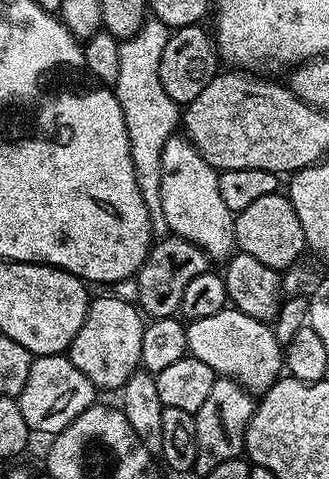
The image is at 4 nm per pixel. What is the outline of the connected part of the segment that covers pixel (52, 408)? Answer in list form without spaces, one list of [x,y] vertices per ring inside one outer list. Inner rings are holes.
[[[55,353],[45,357],[33,356],[30,375],[26,375],[26,387],[22,387],[19,395],[22,419],[26,419],[26,427],[33,434],[48,433],[55,435],[61,433],[82,411],[89,409],[97,400],[96,386],[74,367],[74,363],[67,355]]]

